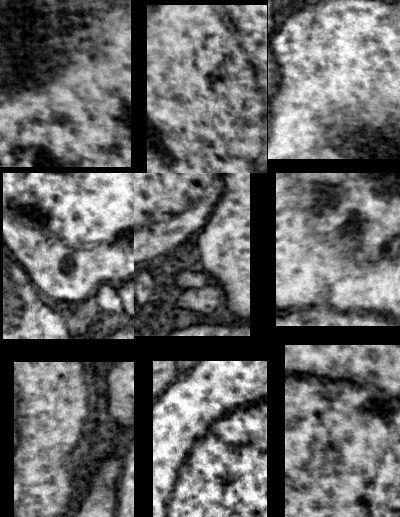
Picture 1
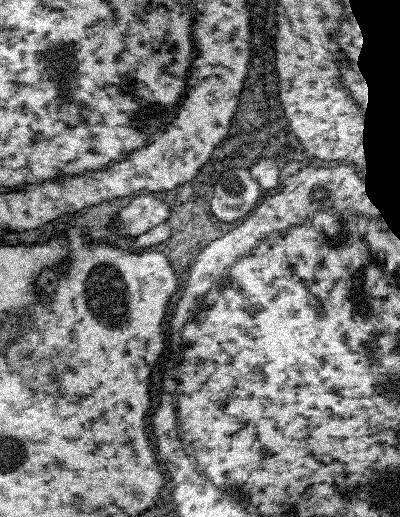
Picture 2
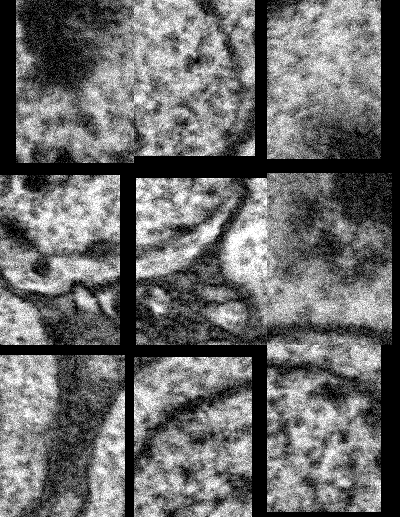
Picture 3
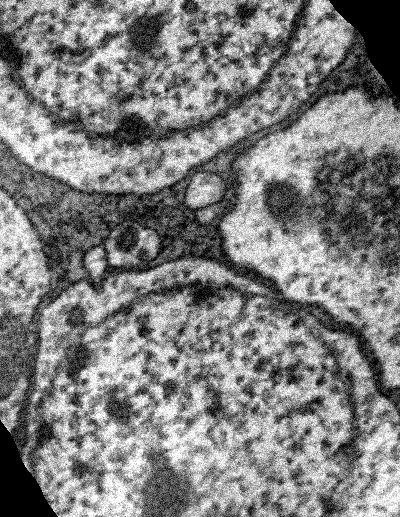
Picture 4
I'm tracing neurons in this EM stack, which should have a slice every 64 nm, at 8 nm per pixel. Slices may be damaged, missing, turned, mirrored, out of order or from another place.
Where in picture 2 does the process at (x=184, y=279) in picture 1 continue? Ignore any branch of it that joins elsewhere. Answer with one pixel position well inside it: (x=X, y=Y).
(x=153, y=235)

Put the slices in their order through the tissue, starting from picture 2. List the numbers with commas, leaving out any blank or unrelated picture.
2, 4, 3, 1

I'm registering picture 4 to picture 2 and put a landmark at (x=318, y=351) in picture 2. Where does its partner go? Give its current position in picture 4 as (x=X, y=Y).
(x=183, y=404)

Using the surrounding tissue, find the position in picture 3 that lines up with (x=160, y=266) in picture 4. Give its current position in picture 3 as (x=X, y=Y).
(x=157, y=276)

